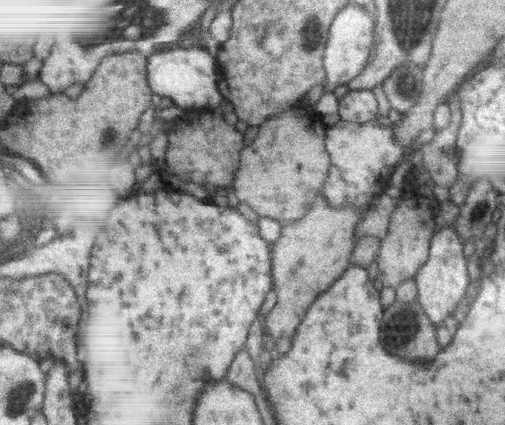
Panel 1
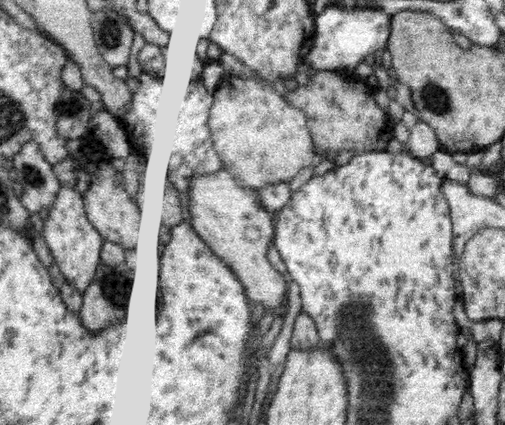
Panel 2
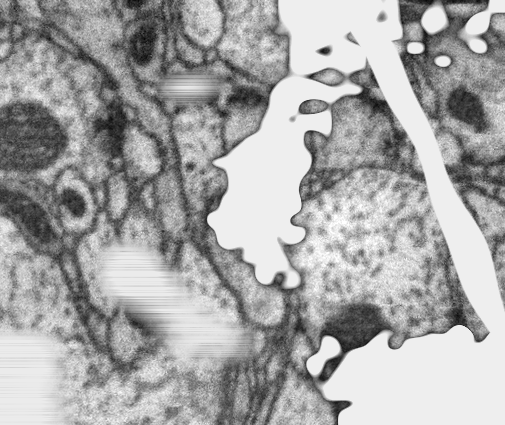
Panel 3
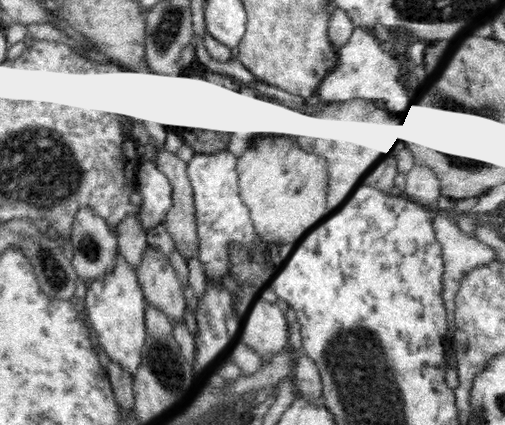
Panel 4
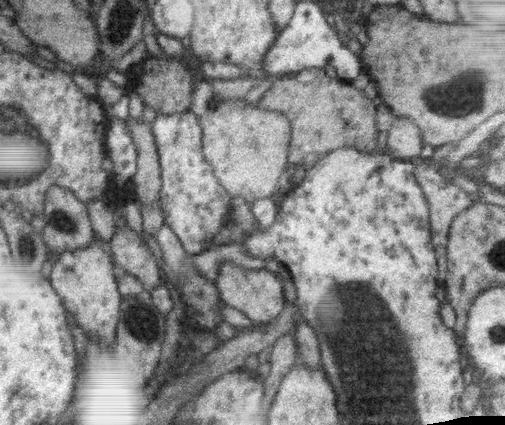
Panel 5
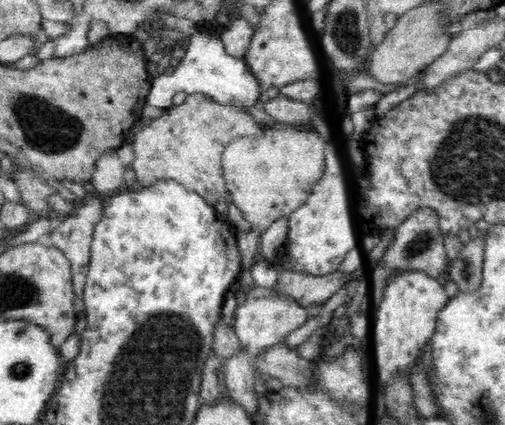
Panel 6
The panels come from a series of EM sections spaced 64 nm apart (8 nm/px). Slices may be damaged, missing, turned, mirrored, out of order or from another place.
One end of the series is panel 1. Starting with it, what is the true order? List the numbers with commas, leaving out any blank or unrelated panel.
1, 2, 3, 4, 5, 6

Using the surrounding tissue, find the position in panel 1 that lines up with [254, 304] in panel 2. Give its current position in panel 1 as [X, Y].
[291, 344]

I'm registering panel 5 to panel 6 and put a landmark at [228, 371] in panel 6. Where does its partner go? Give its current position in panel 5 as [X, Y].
[293, 345]

